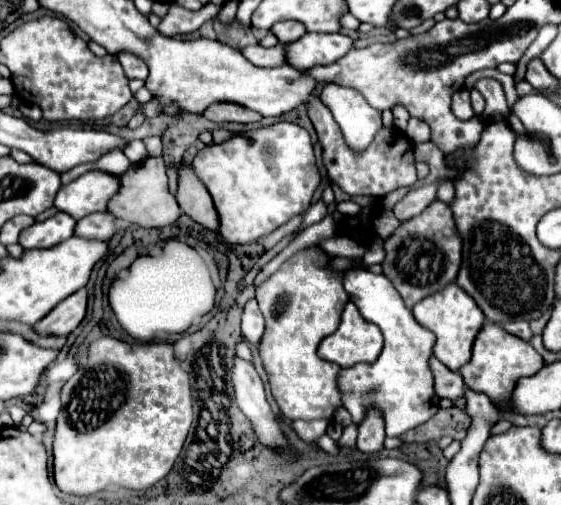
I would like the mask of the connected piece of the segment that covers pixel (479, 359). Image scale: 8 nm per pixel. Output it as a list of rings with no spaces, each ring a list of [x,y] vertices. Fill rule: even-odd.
[[[486,324],[486,328],[482,328],[482,332],[478,334],[478,340],[474,342],[472,360],[466,366],[462,366],[458,372],[464,378],[466,388],[474,392],[482,392],[490,398],[494,406],[500,408],[502,404],[502,408],[506,408],[512,400],[512,390],[516,382],[522,376],[534,376],[542,366],[544,366],[542,356],[528,342],[510,336],[508,332],[502,332],[500,326]]]

